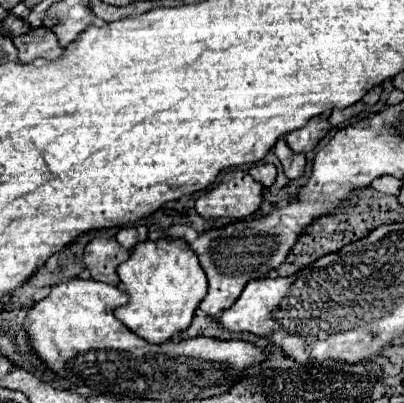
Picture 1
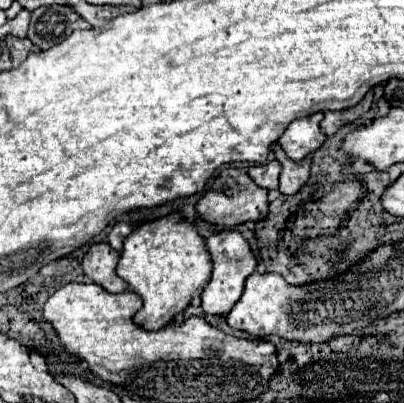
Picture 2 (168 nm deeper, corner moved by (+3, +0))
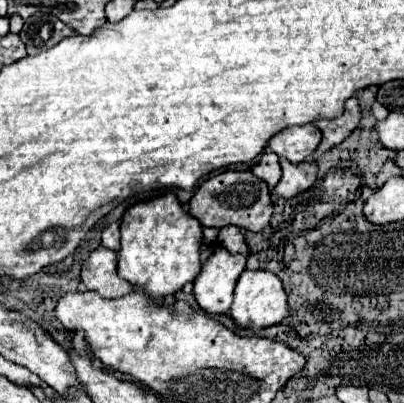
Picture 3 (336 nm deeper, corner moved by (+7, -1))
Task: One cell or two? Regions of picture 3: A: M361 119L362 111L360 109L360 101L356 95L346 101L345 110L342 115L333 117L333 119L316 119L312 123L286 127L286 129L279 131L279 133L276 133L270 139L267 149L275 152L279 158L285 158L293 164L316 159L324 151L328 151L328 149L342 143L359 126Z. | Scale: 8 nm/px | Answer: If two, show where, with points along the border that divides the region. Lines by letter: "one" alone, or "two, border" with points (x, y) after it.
A: two, border (314, 121), (314, 124), (321, 133), (321, 138), (314, 151), (313, 158)

